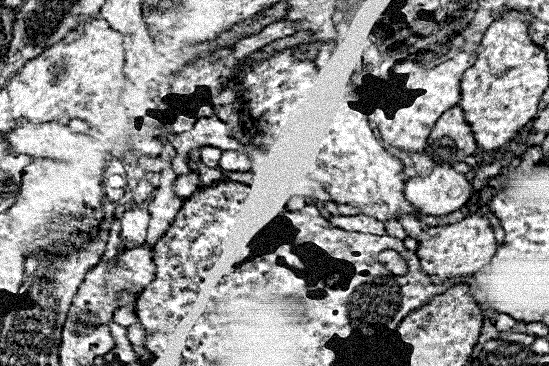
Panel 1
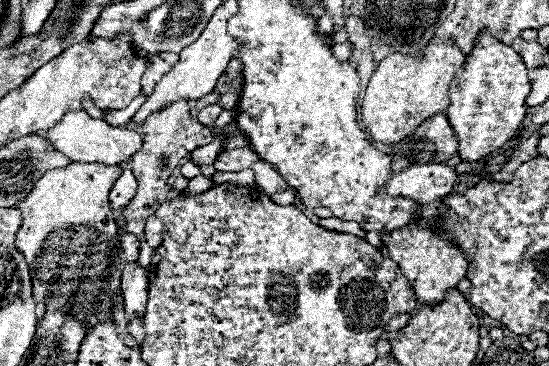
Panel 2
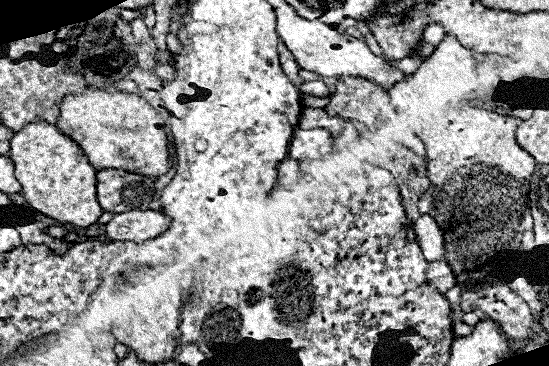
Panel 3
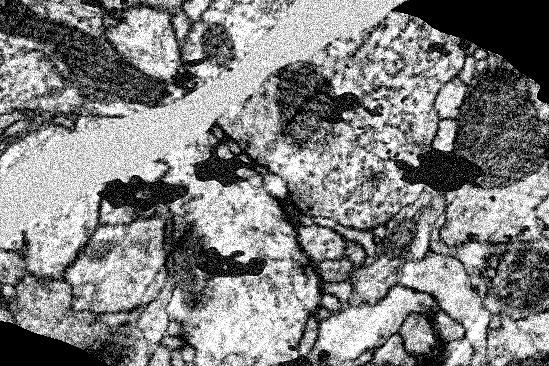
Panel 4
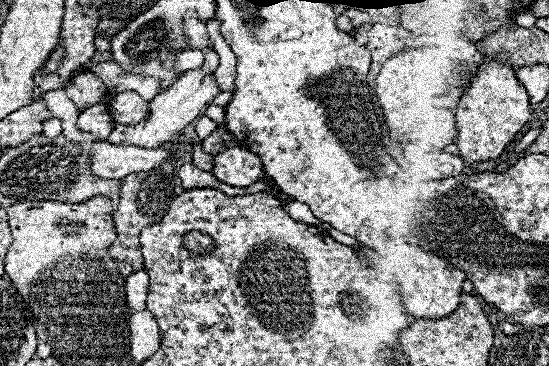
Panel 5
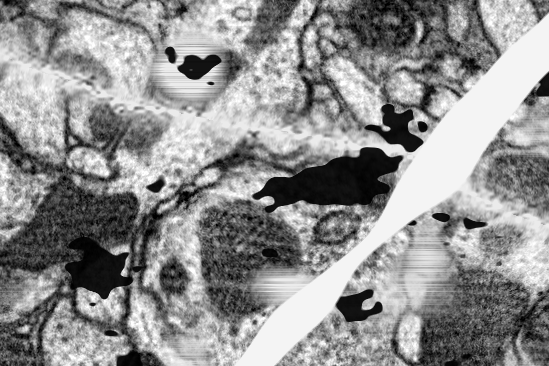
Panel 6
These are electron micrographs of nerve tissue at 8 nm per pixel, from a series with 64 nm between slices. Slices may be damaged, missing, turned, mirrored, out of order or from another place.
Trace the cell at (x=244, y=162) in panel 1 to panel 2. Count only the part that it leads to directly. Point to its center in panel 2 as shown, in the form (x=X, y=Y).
(x=243, y=179)

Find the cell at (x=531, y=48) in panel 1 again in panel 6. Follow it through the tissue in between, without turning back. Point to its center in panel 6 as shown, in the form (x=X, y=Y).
(x=34, y=112)

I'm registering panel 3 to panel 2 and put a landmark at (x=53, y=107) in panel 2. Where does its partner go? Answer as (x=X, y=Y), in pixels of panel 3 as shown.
(x=466, y=33)

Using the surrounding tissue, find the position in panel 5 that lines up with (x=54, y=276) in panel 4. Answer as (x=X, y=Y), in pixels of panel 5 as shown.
(x=486, y=47)

